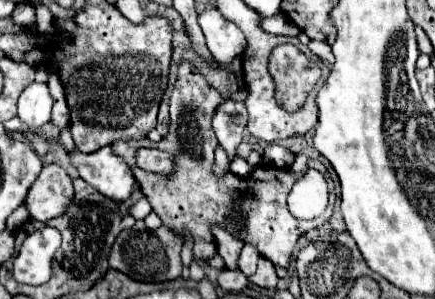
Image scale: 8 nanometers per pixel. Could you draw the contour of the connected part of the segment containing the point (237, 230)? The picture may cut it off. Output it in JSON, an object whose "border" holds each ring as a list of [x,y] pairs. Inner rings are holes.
{"border":[[[183,63],[179,67],[179,77],[171,95],[169,133],[159,143],[153,143],[147,137],[131,141],[119,139],[113,143],[113,151],[121,155],[133,169],[139,185],[143,187],[145,197],[151,201],[151,207],[161,217],[161,221],[173,227],[175,231],[183,231],[185,227],[191,231],[195,239],[193,253],[197,259],[209,261],[217,255],[217,243],[211,231],[211,227],[217,225],[227,233],[241,237],[243,243],[253,245],[265,259],[287,269],[291,265],[291,255],[299,237],[327,223],[331,215],[321,215],[321,219],[313,219],[309,223],[293,219],[293,215],[289,215],[289,209],[285,207],[285,195],[289,193],[289,183],[293,183],[297,175],[285,169],[273,169],[273,177],[265,181],[253,177],[241,179],[235,173],[225,173],[217,177],[213,173],[213,151],[217,147],[217,137],[213,133],[209,117],[209,113],[215,113],[217,105],[219,93],[205,81],[205,77],[191,63]],[[139,147],[157,147],[165,153],[171,153],[175,165],[173,173],[159,175],[139,171],[135,167],[135,149]]]}

